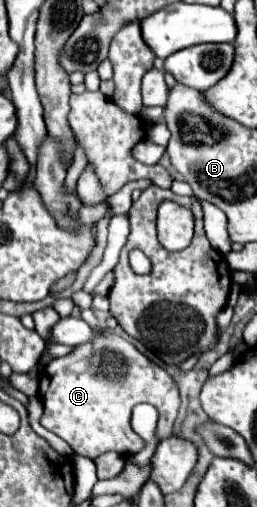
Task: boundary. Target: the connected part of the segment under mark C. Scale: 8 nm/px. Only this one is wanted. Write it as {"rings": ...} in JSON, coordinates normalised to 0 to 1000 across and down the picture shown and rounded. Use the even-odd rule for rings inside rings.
{"rings":[[[428,653],[420,661],[374,661],[358,680],[304,680],[272,700],[226,704],[179,720],[156,744],[148,783],[171,799],[156,838],[241,862],[288,893],[350,905],[374,905],[416,890],[521,897],[560,882],[560,870],[506,842],[521,799],[591,795],[615,803],[623,866],[669,858],[669,838],[700,803],[693,763],[669,744],[560,704],[514,677]],[[405,716],[451,716],[451,740],[420,740],[420,732],[405,732]]]}

